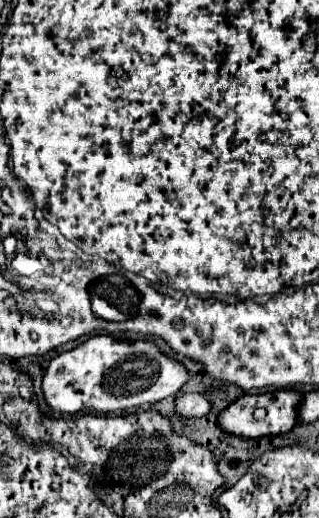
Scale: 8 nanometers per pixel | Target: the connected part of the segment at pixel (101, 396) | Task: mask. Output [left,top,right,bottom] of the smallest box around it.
[41,335,189,415]

